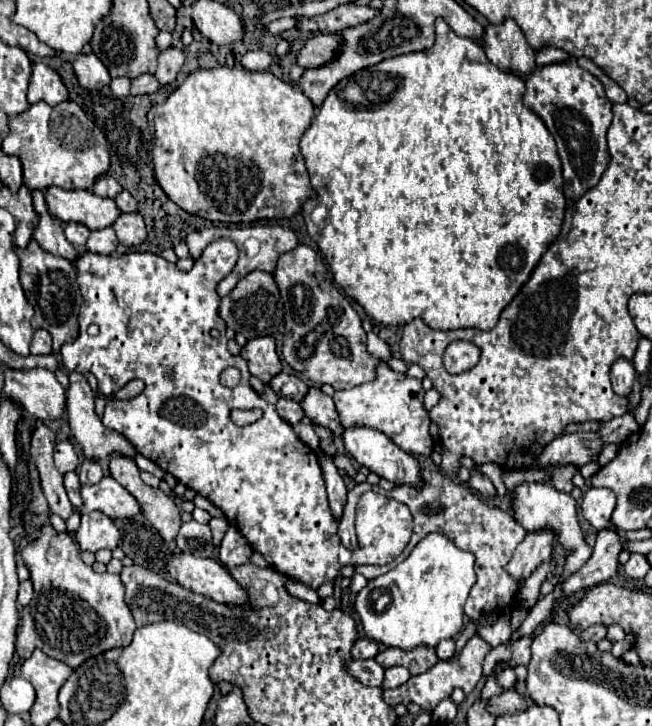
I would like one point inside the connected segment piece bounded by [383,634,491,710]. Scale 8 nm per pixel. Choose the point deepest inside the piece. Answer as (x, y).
(464, 671)

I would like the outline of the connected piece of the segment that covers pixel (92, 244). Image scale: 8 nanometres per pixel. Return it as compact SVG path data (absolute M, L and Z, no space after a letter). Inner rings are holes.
M111 226L101 228L101 230L93 230L89 240L87 240L87 250L97 252L97 254L111 254L117 248L117 236L115 230Z

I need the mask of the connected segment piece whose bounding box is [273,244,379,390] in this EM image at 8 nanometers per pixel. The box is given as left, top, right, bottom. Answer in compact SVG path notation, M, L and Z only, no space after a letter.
M297 246L279 256L273 278L285 304L285 362L313 384L331 384L335 390L353 388L375 380L379 360L367 352L367 334L351 302L331 286L319 252Z

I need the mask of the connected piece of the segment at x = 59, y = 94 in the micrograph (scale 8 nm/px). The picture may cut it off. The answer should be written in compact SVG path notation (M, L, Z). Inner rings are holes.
M33 64L29 92L27 92L29 104L43 100L49 106L55 106L59 102L65 102L67 96L69 96L67 88L63 86L63 82L55 70L51 70L47 64Z

